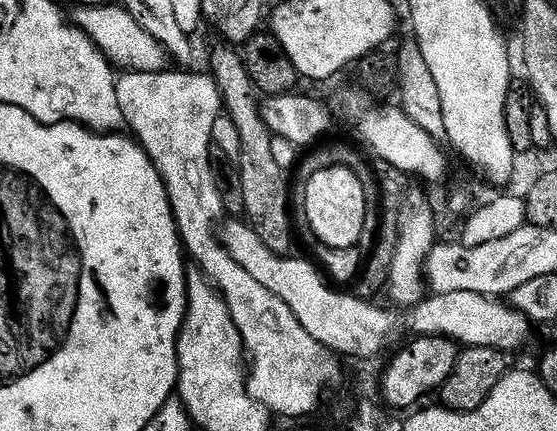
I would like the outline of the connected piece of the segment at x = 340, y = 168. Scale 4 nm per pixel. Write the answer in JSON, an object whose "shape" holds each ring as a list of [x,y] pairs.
{"shape":[[[335,165],[311,171],[301,184],[306,223],[320,243],[329,247],[353,247],[366,227],[366,191],[350,165]]]}

